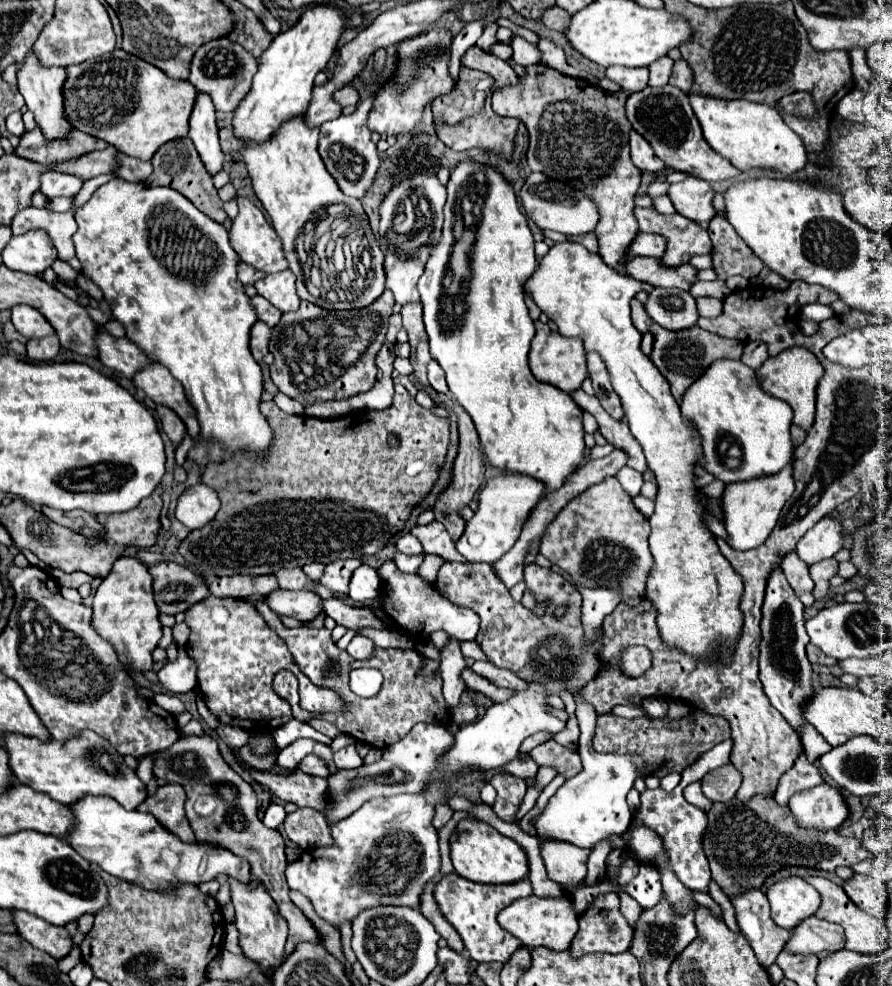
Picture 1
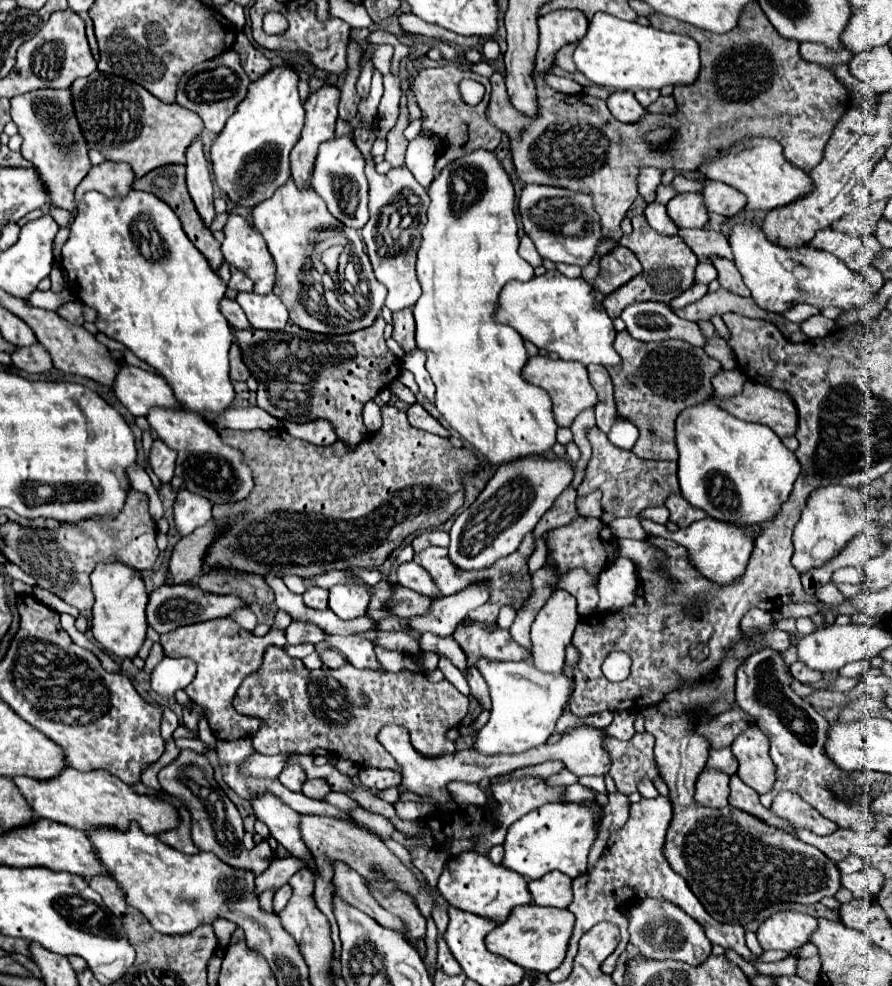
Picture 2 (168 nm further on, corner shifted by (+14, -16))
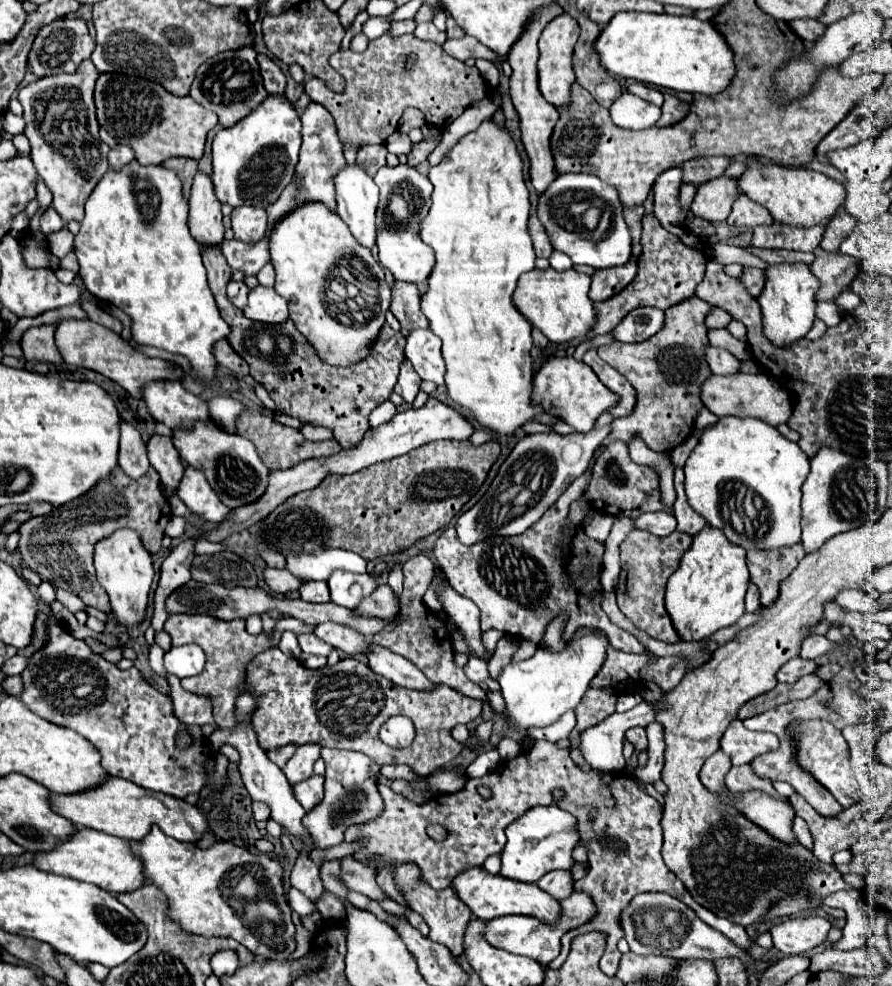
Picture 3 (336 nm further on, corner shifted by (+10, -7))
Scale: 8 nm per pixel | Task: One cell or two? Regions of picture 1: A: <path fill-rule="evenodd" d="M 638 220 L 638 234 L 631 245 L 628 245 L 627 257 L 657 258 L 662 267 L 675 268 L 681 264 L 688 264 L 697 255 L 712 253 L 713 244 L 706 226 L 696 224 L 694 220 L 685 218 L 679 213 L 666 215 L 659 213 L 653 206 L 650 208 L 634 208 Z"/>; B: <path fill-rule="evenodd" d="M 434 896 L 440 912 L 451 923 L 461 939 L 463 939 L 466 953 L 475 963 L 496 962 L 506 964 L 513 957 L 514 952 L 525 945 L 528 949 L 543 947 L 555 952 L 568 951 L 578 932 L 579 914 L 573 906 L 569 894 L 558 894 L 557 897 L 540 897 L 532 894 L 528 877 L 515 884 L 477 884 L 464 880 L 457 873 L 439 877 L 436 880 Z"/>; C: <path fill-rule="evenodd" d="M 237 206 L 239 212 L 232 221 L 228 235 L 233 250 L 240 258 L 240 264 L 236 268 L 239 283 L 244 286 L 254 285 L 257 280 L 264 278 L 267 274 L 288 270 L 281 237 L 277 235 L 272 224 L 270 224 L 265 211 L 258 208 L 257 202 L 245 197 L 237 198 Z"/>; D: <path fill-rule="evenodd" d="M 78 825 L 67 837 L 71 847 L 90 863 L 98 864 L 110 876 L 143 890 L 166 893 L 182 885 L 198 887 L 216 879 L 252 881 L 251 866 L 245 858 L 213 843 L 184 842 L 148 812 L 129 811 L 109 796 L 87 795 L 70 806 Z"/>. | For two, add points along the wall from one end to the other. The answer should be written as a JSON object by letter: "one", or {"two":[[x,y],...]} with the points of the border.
{"A":{"two":[[639,232],[660,235],[665,241],[665,250],[659,259]]},"B":{"two":[[531,893],[514,899],[496,916],[496,921],[524,944]]},"C":{"two":[[240,261],[245,261],[265,274]]},"D":"one"}

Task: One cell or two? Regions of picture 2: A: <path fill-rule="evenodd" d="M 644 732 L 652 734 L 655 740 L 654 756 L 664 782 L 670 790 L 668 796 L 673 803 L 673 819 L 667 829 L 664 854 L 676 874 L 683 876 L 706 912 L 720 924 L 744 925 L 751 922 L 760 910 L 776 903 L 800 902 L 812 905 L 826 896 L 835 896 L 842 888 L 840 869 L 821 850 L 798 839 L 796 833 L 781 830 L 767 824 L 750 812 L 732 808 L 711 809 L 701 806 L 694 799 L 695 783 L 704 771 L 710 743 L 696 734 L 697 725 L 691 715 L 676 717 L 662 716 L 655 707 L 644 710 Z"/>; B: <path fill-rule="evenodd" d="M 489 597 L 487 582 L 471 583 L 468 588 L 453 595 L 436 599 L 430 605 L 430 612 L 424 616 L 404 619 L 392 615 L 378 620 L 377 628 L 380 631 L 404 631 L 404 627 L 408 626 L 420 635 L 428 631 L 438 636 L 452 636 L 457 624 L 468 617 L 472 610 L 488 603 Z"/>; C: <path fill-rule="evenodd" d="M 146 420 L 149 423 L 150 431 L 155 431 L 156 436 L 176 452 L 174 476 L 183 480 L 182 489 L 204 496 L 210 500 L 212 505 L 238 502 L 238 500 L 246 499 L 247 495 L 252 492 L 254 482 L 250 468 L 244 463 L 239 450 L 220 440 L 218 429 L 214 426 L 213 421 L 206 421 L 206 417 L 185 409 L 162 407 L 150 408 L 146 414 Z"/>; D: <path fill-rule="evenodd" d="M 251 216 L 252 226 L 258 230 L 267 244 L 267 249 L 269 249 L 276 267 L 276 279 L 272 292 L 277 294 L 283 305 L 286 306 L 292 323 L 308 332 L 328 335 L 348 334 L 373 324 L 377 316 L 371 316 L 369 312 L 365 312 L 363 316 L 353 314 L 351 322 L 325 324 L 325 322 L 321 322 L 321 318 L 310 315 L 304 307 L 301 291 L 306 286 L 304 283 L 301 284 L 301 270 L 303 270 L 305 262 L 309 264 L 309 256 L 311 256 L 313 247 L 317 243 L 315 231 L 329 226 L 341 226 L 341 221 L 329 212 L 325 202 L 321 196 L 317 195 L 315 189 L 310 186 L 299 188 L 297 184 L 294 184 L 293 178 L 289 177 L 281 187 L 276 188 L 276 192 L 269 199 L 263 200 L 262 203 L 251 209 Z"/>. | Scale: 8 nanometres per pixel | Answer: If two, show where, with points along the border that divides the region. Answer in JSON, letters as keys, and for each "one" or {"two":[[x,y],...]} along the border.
{"A":"one","B":"one","C":"one","D":"one"}

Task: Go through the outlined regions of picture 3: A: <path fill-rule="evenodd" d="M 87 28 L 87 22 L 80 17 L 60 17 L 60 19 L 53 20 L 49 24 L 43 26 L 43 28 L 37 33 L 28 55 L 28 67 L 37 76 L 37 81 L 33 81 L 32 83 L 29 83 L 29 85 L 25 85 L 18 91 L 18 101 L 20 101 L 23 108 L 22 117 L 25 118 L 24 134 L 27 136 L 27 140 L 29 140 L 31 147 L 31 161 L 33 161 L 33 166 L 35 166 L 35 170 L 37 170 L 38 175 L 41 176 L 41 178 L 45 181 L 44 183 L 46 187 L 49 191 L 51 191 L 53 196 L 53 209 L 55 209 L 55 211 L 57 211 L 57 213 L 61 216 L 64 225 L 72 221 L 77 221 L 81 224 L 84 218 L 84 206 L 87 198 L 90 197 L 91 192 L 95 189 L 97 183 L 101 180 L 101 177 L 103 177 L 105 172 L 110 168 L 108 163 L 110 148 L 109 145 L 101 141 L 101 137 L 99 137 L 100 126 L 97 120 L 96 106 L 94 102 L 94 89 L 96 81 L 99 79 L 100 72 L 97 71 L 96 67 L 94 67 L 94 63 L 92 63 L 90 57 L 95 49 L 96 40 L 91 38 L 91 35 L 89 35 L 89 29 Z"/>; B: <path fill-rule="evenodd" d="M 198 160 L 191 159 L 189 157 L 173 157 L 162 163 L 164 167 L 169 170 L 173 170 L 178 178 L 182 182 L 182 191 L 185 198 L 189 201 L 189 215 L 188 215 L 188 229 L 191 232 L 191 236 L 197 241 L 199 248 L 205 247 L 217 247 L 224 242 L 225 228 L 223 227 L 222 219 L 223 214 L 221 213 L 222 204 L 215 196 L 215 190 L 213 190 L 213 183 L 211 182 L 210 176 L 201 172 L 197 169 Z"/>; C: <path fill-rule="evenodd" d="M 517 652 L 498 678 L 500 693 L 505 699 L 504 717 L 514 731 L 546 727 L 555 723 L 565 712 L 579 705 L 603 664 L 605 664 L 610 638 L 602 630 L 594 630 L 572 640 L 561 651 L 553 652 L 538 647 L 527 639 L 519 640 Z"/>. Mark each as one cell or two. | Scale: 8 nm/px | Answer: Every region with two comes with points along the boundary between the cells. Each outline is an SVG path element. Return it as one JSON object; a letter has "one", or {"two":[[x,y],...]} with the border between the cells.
{"A":{"two":[[89,58],[86,58],[73,72],[37,78]]},"B":{"two":[[197,171],[194,174],[188,197]]},"C":{"two":[[538,648],[528,658],[512,662]]}}

